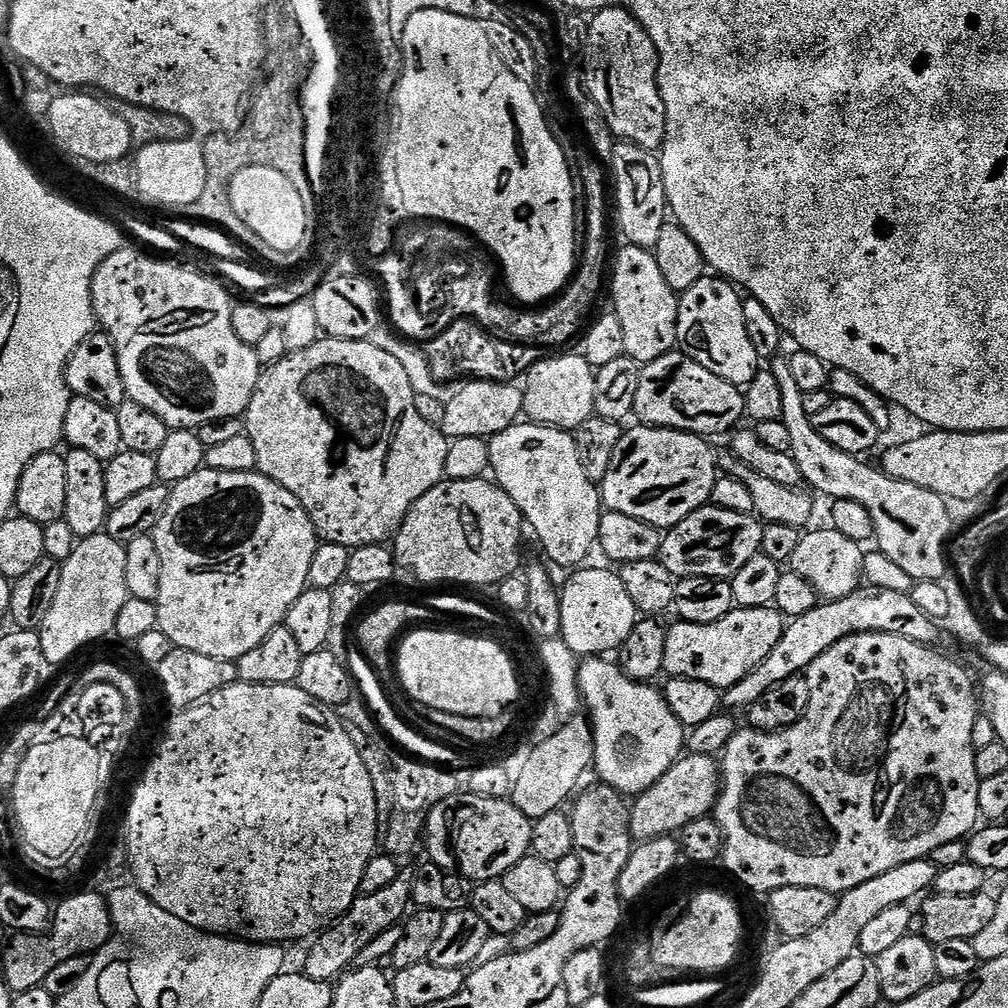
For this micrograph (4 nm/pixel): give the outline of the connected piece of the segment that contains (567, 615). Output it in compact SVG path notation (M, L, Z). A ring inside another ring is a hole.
M581 567L559 589L561 610L559 635L577 657L591 658L597 654L612 654L628 643L638 619L638 609L623 579L604 568Z

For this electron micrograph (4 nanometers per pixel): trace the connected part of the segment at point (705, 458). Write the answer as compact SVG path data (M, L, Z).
M639 426L621 435L618 450L610 462L610 470L602 481L602 504L607 511L630 514L661 530L673 528L682 518L711 501L712 491L718 479L716 456L707 439L692 432L679 432L677 428Z

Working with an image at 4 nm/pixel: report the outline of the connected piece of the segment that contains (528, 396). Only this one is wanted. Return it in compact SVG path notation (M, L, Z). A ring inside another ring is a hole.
M564 354L549 355L552 356L549 360L541 358L528 369L526 379L523 381L525 384L522 384L523 415L534 424L544 424L548 428L574 430L582 426L582 422L586 422L595 413L596 372L592 364L586 362L586 358L582 355L560 355Z

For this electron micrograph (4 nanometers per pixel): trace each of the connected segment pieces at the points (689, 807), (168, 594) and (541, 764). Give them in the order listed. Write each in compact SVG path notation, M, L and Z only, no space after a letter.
M688 754L677 760L665 776L654 786L639 793L631 805L632 834L637 841L652 840L656 836L677 833L692 820L707 817L716 807L721 791L722 768L712 754Z
M207 466L171 485L166 514L154 535L162 554L162 583L155 601L158 628L177 648L233 662L250 654L266 634L287 621L290 606L309 587L310 562L318 543L308 512L290 490L259 470L223 472Z
M584 716L573 718L554 736L537 743L520 770L517 784L517 797L523 798L522 807L529 819L537 820L547 813L559 811L570 794L577 791L576 786L580 778L594 761L593 727L591 721Z

